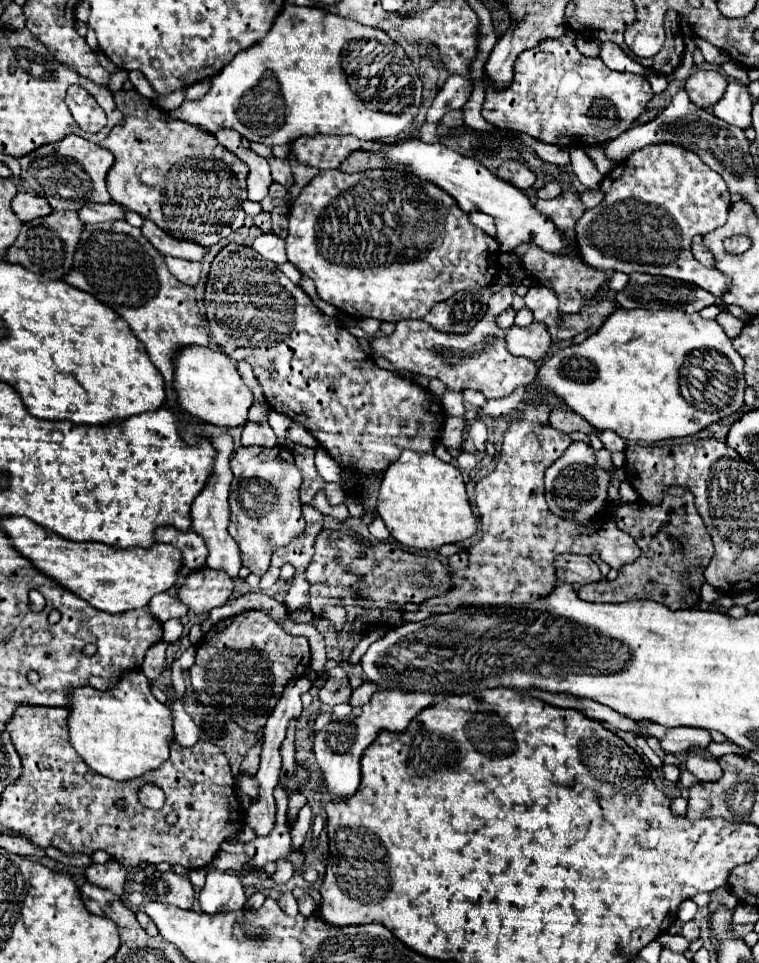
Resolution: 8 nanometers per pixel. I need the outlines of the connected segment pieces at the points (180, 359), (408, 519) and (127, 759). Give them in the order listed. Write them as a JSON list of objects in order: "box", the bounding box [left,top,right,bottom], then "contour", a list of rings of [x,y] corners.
[{"box":[174,347,254,427],"contour":[[[184,347],[174,359],[174,389],[178,393],[178,403],[186,413],[218,427],[246,425],[254,397],[230,357],[208,347]]]},{"box":[376,451,478,551],"contour":[[[404,451],[400,459],[386,469],[376,511],[390,535],[406,549],[416,551],[434,551],[448,543],[462,543],[478,529],[476,517],[466,497],[462,473],[432,453]]]},{"box":[70,671,174,781],"contour":[[[128,671],[116,687],[104,693],[92,687],[78,687],[70,693],[70,701],[70,743],[96,773],[114,781],[128,781],[160,767],[168,759],[174,741],[172,711],[154,699],[142,671]]]}]

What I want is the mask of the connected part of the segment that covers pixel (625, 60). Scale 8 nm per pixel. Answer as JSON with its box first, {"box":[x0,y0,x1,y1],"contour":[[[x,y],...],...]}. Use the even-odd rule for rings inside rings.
{"box":[598,41,646,77],"contour":[[[598,41],[598,47],[600,47],[600,57],[602,57],[602,61],[604,61],[610,69],[614,69],[614,71],[630,71],[630,73],[638,73],[638,75],[644,75],[644,77],[646,77],[646,69],[644,69],[640,63],[632,61],[632,59],[620,49],[620,45],[616,45],[616,43],[612,43],[612,41],[604,41],[604,43]]]}

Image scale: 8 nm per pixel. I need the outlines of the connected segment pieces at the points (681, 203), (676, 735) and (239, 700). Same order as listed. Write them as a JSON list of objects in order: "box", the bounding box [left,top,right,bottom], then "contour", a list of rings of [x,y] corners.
[{"box":[574,143,730,297],"contour":[[[656,143],[634,151],[600,183],[606,193],[600,207],[586,209],[574,227],[576,255],[592,269],[650,273],[680,279],[722,297],[730,283],[724,273],[704,267],[690,251],[692,237],[726,223],[730,193],[720,177],[702,159],[672,143]]]},{"box":[660,727,710,753],"contour":[[[674,727],[668,729],[664,739],[660,739],[660,747],[664,753],[680,753],[690,747],[708,747],[710,743],[710,733],[706,729],[696,729],[696,727]]]},{"box":[188,611,310,731],"contour":[[[246,611],[212,625],[196,647],[196,661],[188,669],[194,693],[202,705],[224,711],[246,731],[264,729],[268,715],[280,701],[284,687],[310,669],[306,637],[294,637],[262,611]]]}]

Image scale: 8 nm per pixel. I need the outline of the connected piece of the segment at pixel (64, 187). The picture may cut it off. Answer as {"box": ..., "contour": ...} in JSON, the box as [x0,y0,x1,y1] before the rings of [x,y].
{"box":[18,135,114,211],"contour":[[[68,135],[60,143],[38,147],[18,161],[22,165],[22,179],[34,189],[36,195],[44,197],[54,211],[78,211],[84,203],[112,201],[106,191],[106,173],[114,165],[114,155],[78,135]]]}

